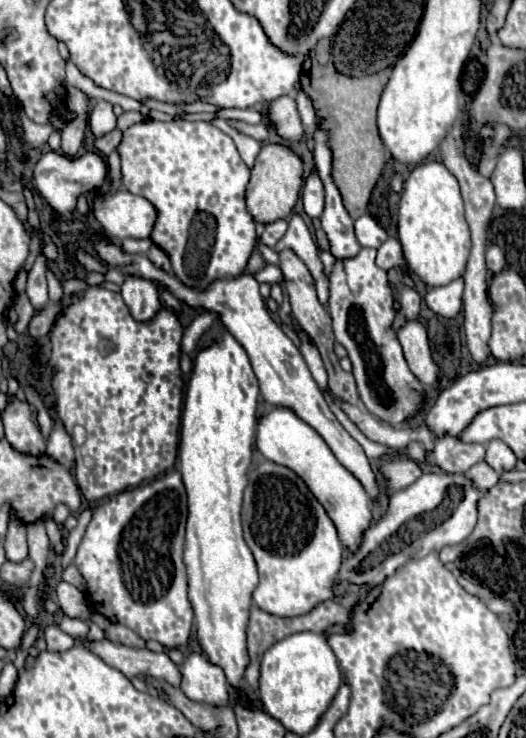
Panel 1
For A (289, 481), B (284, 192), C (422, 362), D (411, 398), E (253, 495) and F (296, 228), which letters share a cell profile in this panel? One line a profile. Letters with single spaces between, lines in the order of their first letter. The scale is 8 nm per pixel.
A E
B
C
D
F

